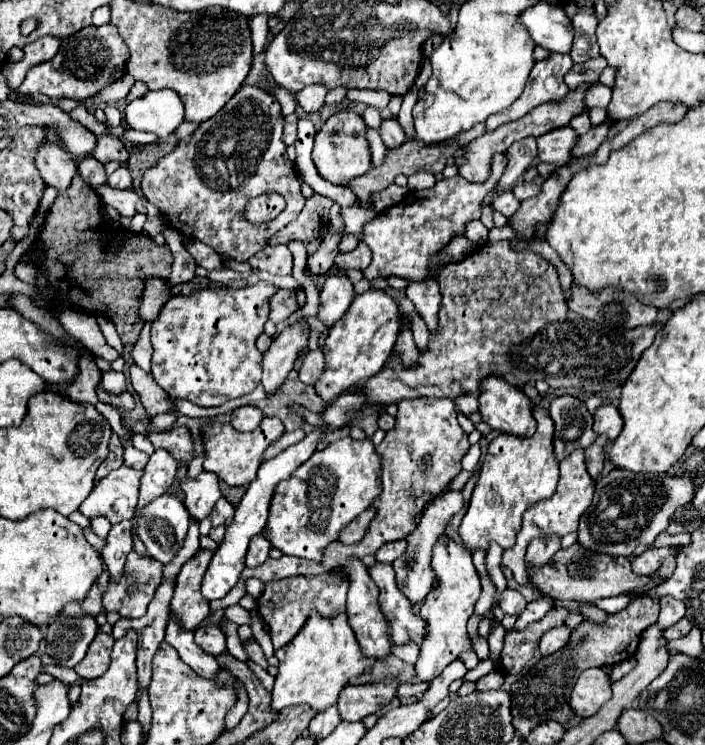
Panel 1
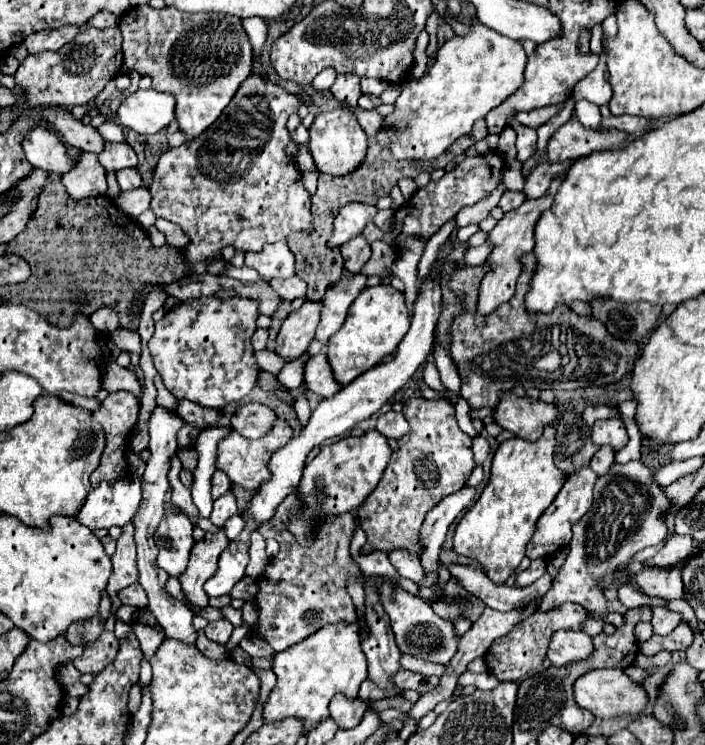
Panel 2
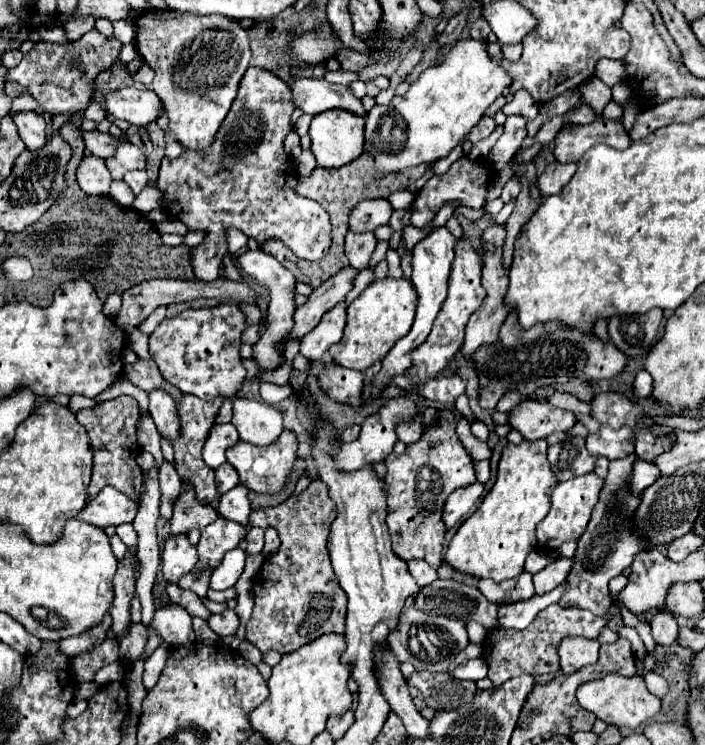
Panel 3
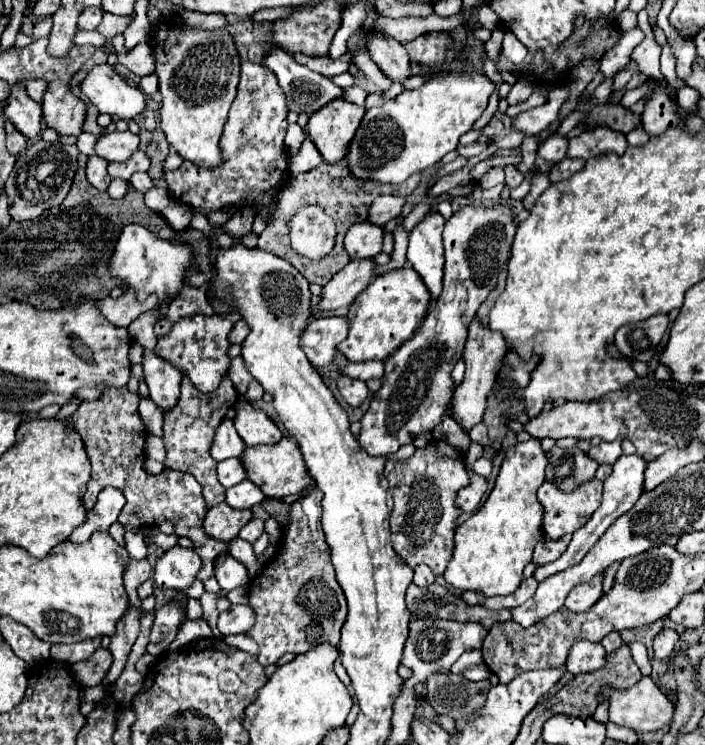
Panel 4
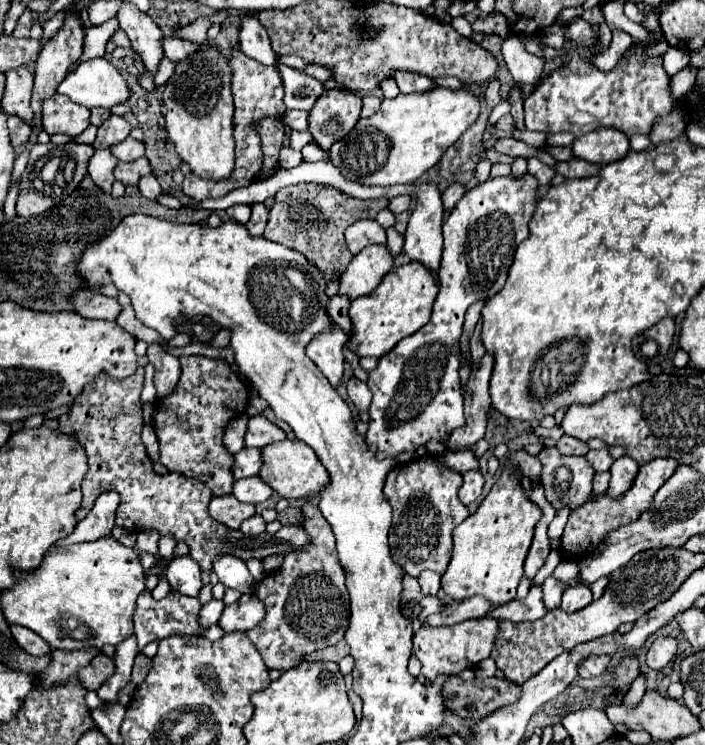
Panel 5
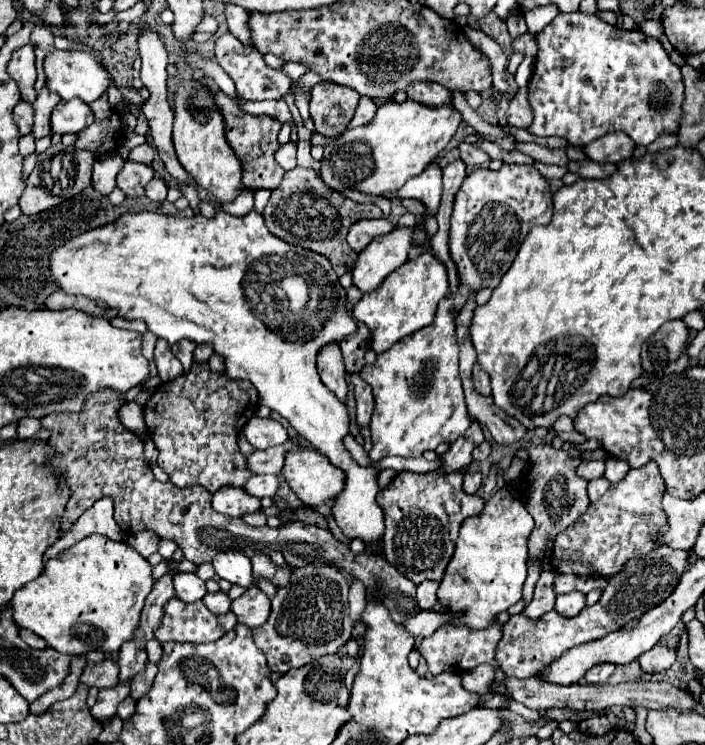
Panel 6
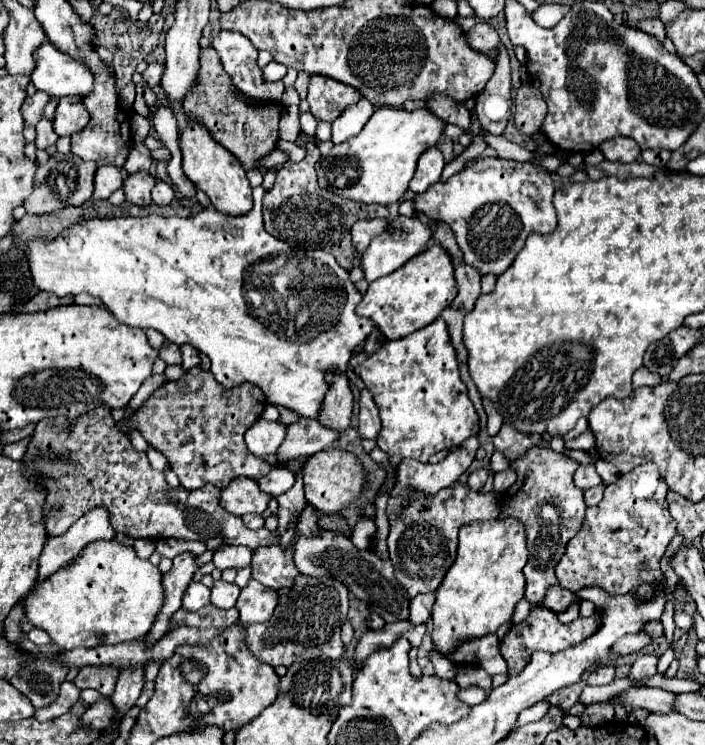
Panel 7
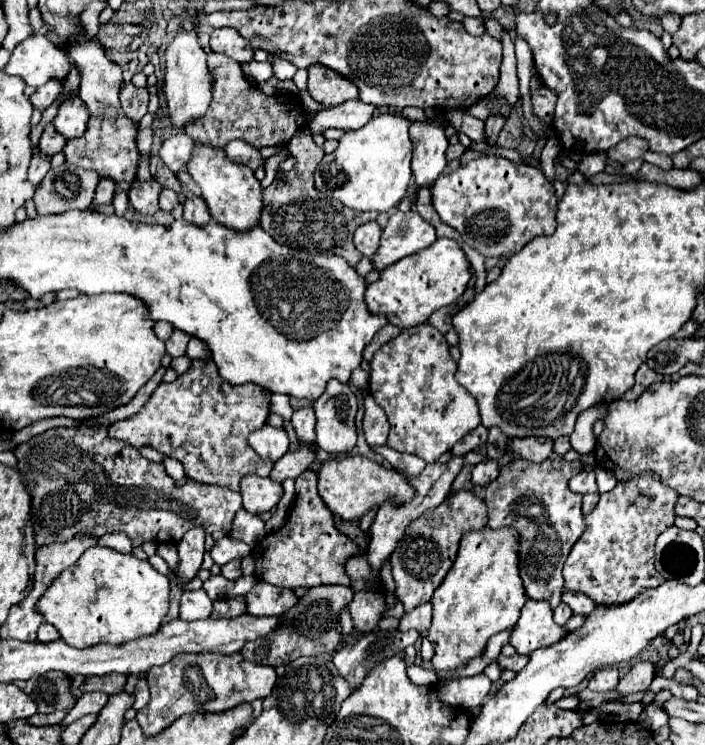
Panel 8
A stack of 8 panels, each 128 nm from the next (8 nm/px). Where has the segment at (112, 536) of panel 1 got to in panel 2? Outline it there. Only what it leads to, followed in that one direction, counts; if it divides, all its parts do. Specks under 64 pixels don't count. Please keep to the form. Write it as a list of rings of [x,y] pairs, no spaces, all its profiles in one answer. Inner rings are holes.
[[[134,524],[122,528],[122,536],[118,538],[116,552],[112,556],[114,574],[108,582],[108,596],[112,600],[112,614],[122,606],[118,592],[138,582],[138,566],[136,566],[136,542],[134,542]]]

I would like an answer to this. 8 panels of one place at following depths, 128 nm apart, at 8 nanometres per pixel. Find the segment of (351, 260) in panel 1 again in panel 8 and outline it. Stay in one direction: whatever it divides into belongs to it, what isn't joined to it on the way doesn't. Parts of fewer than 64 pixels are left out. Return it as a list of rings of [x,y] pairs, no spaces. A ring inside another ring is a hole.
[[[368,222],[364,226],[358,226],[356,228],[356,234],[354,234],[354,246],[366,256],[366,258],[372,258],[380,246],[380,236],[382,236],[382,230],[376,222]]]

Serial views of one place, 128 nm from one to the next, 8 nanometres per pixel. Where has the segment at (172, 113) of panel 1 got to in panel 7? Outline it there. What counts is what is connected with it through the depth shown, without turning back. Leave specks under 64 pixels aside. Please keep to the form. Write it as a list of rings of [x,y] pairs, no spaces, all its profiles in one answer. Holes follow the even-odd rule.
[[[44,42],[34,50],[36,66],[30,72],[30,80],[36,90],[44,90],[50,96],[84,96],[92,90],[92,74],[76,62],[68,58],[68,54],[56,50],[50,42]]]

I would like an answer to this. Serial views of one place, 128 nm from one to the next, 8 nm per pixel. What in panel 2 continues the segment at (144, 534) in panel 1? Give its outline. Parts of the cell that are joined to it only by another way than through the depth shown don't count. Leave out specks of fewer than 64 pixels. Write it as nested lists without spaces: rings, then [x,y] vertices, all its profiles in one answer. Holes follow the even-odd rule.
[[[168,514],[162,518],[156,530],[156,544],[160,548],[158,564],[172,578],[180,578],[180,574],[184,574],[188,566],[190,548],[194,544],[192,528],[194,524],[188,520],[188,516]]]

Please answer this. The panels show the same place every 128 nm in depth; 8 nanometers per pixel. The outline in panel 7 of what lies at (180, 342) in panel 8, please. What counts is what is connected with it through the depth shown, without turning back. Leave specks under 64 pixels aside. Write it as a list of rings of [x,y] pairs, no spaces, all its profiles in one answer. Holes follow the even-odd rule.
[[[164,342],[164,348],[160,348],[160,358],[166,364],[182,364],[180,346],[176,346],[174,342]]]

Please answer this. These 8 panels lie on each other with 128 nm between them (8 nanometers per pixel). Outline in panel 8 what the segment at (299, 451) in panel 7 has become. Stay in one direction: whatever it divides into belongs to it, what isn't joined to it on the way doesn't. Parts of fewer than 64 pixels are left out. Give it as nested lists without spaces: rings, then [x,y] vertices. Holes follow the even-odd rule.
[[[306,406],[306,408],[296,410],[294,416],[292,416],[292,426],[294,426],[294,430],[296,430],[296,436],[298,436],[302,442],[314,442],[316,416],[314,416],[312,406]]]

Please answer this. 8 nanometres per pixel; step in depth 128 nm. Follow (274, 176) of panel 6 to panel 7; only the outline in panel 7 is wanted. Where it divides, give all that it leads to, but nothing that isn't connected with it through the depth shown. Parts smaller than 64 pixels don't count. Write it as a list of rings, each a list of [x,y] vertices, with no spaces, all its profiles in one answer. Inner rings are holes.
[[[204,48],[200,52],[200,86],[184,100],[184,112],[188,120],[194,120],[208,128],[212,138],[230,150],[246,170],[256,166],[256,160],[270,154],[278,144],[278,120],[284,106],[280,102],[254,102],[244,100],[234,90],[228,72],[224,70],[216,50]]]

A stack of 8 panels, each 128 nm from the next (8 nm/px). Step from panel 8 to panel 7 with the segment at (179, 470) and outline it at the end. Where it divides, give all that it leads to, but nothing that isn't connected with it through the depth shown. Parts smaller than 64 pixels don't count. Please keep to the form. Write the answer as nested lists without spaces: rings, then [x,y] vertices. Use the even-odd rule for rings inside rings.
[[[152,446],[148,448],[148,460],[150,460],[150,464],[152,464],[152,468],[156,468],[156,470],[160,470],[160,472],[164,472],[164,470],[170,470],[170,464],[168,464],[168,460],[158,452],[158,450],[154,450]]]

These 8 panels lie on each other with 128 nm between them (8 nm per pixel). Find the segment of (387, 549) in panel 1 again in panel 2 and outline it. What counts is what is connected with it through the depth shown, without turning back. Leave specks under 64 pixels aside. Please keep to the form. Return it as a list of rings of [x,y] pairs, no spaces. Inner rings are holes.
[[[392,550],[390,562],[398,570],[400,576],[414,580],[416,584],[422,584],[426,580],[426,572],[422,568],[422,562],[416,554],[408,554],[406,550]]]

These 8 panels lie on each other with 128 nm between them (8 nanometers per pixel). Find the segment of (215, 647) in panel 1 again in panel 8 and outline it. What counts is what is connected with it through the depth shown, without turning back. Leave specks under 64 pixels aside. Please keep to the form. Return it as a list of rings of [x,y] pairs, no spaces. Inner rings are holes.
[[[262,580],[246,594],[248,614],[252,616],[280,616],[298,606],[298,600],[292,588],[276,588]]]

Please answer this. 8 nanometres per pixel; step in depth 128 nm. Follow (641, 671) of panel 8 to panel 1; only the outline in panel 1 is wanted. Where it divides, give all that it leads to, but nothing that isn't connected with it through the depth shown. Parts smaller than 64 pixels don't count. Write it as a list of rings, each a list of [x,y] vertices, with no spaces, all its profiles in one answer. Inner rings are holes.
[[[662,598],[660,600],[660,618],[658,618],[658,626],[664,630],[668,626],[674,626],[680,618],[684,618],[686,606],[684,602],[676,600],[676,598]]]

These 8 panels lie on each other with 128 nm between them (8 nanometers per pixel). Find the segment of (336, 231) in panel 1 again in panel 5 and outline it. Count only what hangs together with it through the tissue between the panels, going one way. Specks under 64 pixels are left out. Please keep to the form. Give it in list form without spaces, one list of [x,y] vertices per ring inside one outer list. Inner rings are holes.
[[[396,196],[396,198],[390,200],[388,208],[390,208],[394,214],[406,212],[406,210],[410,210],[410,198],[408,198],[408,196]]]

